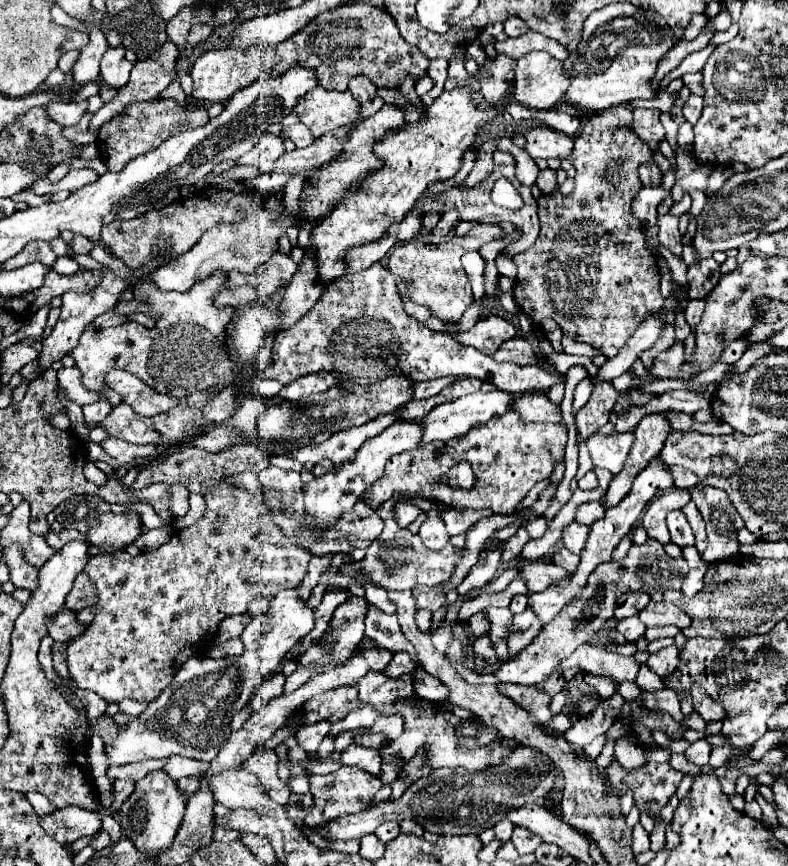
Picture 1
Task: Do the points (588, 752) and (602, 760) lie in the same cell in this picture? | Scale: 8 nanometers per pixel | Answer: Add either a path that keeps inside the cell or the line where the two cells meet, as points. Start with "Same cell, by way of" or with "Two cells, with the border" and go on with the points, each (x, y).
Two cells, with the border (595, 760), (601, 754), (601, 751), (603, 750), (603, 747), (606, 745), (607, 741)

